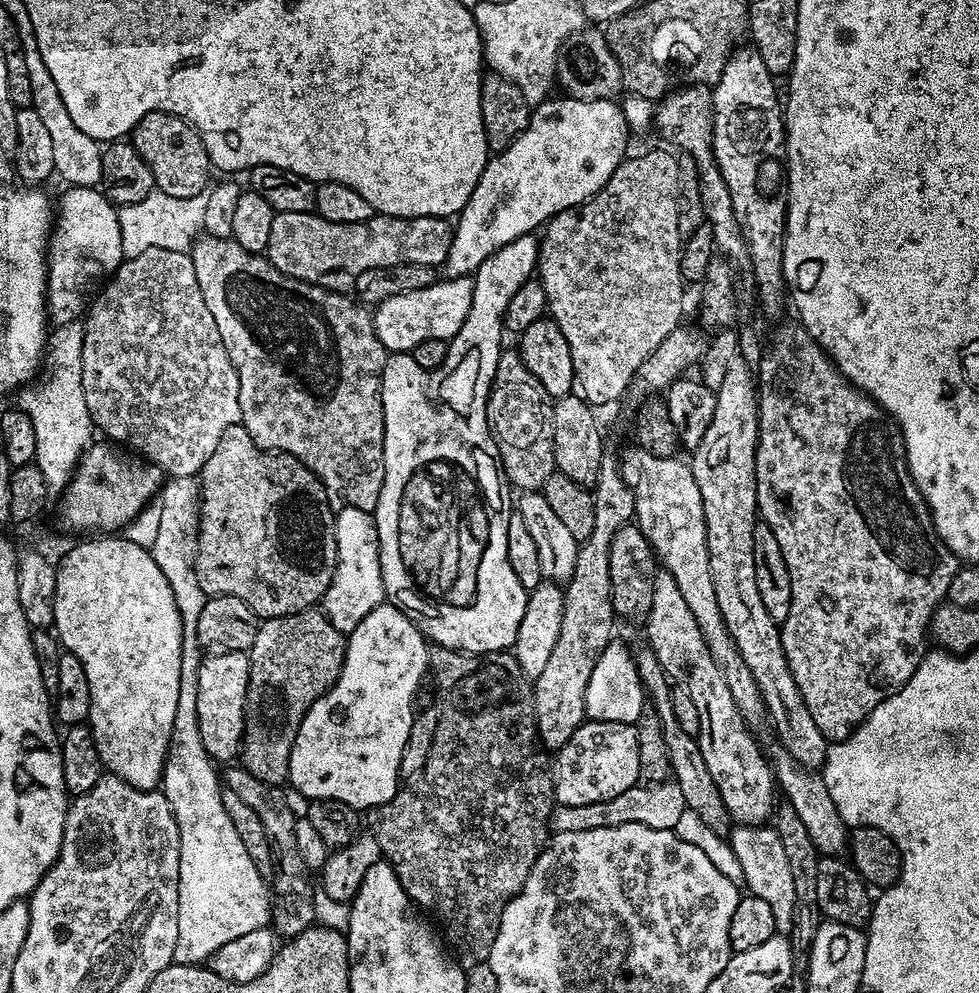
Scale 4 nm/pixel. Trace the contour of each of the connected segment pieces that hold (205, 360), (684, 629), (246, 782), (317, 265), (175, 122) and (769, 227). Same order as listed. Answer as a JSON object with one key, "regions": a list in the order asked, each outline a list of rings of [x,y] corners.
{"regions":[[[[141,247],[137,252],[140,252],[137,256],[129,255],[116,271],[116,275],[101,287],[86,313],[82,342],[82,390],[86,394],[86,410],[93,425],[99,431],[101,428],[108,435],[105,437],[109,441],[119,442],[135,450],[144,459],[157,464],[169,477],[195,477],[204,469],[206,458],[214,454],[222,434],[226,434],[230,426],[240,423],[238,374],[222,342],[222,334],[218,334],[214,314],[210,314],[210,306],[206,306],[206,298],[202,298],[202,290],[198,286],[198,274],[194,274],[194,262],[191,255],[187,251],[179,252],[153,247]]],[[[665,570],[657,571],[654,584],[654,602],[646,617],[647,624],[647,647],[651,648],[655,657],[658,658],[659,665],[662,666],[669,679],[677,687],[684,688],[696,705],[700,719],[700,728],[697,734],[699,749],[702,750],[714,784],[718,786],[729,817],[735,823],[748,825],[767,823],[773,817],[776,807],[776,799],[774,800],[774,794],[776,795],[775,776],[772,773],[771,765],[767,762],[767,755],[762,748],[759,748],[756,742],[757,737],[750,731],[745,719],[742,718],[742,714],[734,702],[734,697],[730,693],[730,687],[726,684],[724,672],[711,654],[690,608],[686,605],[686,601],[678,589],[676,580],[671,573]]],[[[243,766],[225,768],[228,769],[222,772],[223,783],[234,790],[234,794],[239,794],[242,802],[246,802],[246,806],[251,806],[254,814],[258,814],[263,828],[266,829],[266,838],[270,841],[270,850],[276,863],[274,879],[270,884],[270,892],[274,897],[270,913],[271,927],[277,937],[295,938],[317,923],[315,896],[318,893],[315,887],[312,888],[312,882],[314,886],[313,869],[308,868],[305,860],[302,859],[302,853],[298,850],[298,841],[294,835],[298,813],[292,809],[292,804],[288,801],[287,794],[283,792],[285,790],[283,787],[267,784],[260,778],[254,778],[254,774],[247,772]]],[[[277,212],[274,226],[270,226],[266,258],[290,278],[317,284],[330,292],[344,292],[355,285],[362,270],[395,264],[443,265],[450,254],[453,231],[453,225],[443,216],[416,216],[413,220],[404,220],[401,216],[376,214],[361,224],[335,224],[326,222],[326,218],[315,212]]],[[[168,112],[146,114],[146,118],[139,120],[135,128],[132,129],[130,143],[134,146],[134,150],[138,150],[138,154],[142,154],[142,162],[146,162],[146,166],[150,166],[150,170],[156,179],[156,188],[169,196],[173,198],[191,198],[209,187],[208,172],[210,173],[210,165],[206,154],[206,146],[195,128],[191,124],[187,124],[182,118],[172,116]]],[[[737,47],[728,60],[722,78],[711,89],[712,93],[712,153],[720,167],[726,186],[730,186],[730,198],[734,201],[734,214],[744,235],[750,254],[752,273],[756,279],[758,297],[764,312],[776,316],[786,304],[786,285],[784,282],[784,226],[788,223],[788,201],[786,192],[786,168],[783,163],[764,164],[786,148],[786,129],[782,100],[776,97],[777,81],[766,70],[766,62],[756,53],[755,47]]]]}

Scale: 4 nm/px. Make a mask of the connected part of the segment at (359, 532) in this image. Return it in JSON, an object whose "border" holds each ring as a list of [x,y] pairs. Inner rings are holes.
{"border":[[[357,508],[336,512],[336,569],[322,601],[322,611],[339,632],[354,630],[370,610],[385,603],[384,583],[380,569],[380,543],[373,513]]]}

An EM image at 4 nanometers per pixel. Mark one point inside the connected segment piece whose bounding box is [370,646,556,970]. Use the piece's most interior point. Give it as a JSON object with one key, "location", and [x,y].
{"location":[463,836]}

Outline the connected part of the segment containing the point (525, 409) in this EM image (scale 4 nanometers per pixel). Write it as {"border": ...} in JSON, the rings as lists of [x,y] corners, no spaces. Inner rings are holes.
{"border":[[[501,351],[496,367],[496,377],[488,395],[488,426],[492,430],[492,437],[500,451],[500,467],[503,468],[507,483],[513,489],[520,488],[524,492],[535,492],[543,489],[546,478],[556,471],[554,458],[554,418],[552,417],[553,397],[548,391],[526,370],[526,362],[522,362],[519,351]]]}

